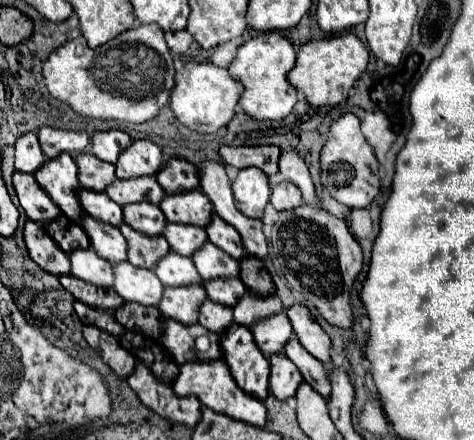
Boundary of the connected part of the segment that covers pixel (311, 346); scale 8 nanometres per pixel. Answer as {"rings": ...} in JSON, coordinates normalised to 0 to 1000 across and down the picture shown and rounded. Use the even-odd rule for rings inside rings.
{"rings":[[[618,691],[605,705],[605,718],[618,736],[618,750],[635,777],[635,786],[665,809],[673,823],[681,823],[690,836],[698,836],[703,814],[698,814],[698,773],[681,755],[681,745],[669,736],[669,727],[656,718],[652,700],[639,691]]]}

